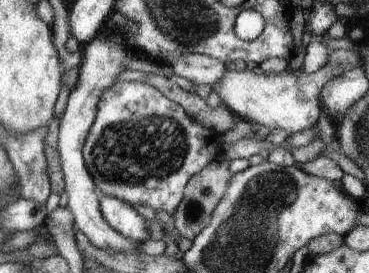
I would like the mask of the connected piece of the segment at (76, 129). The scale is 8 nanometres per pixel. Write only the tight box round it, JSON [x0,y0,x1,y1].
[58,28,142,252]

